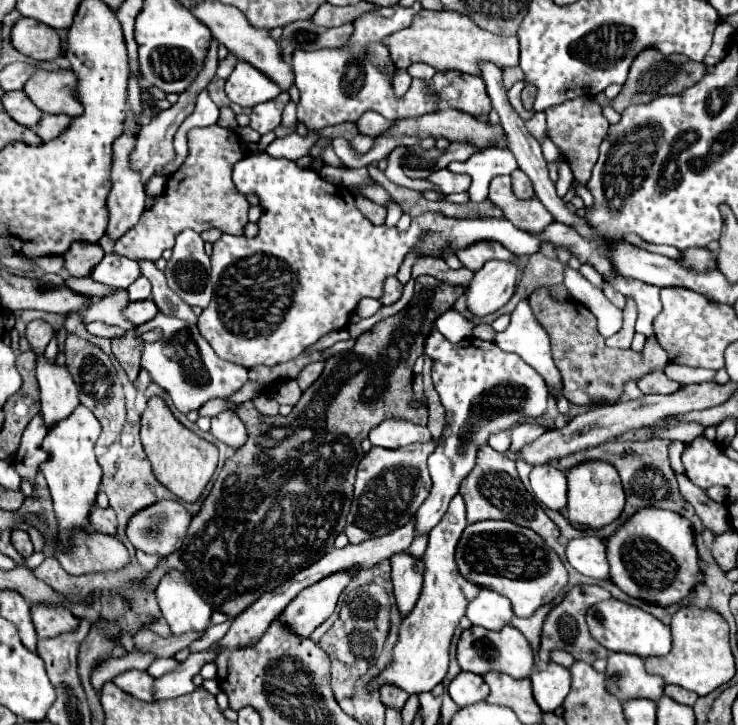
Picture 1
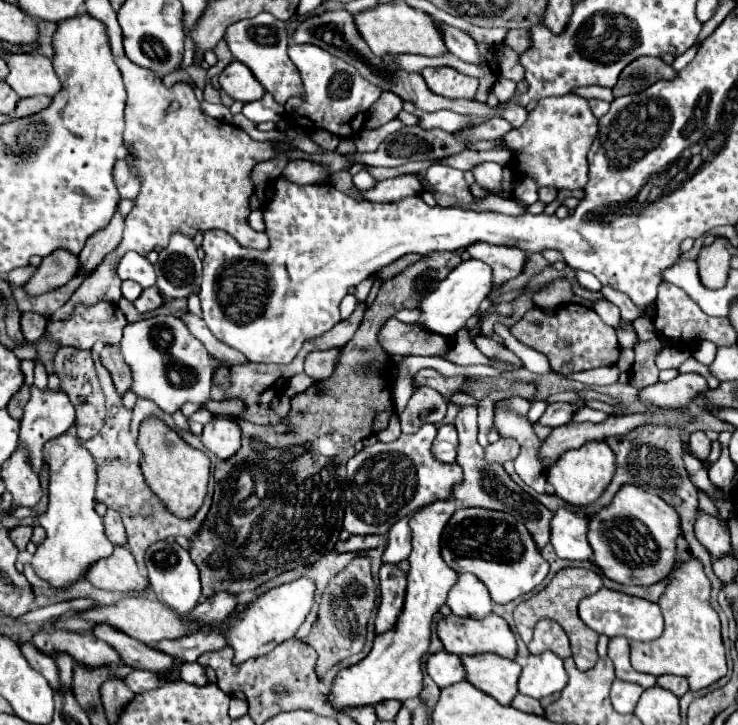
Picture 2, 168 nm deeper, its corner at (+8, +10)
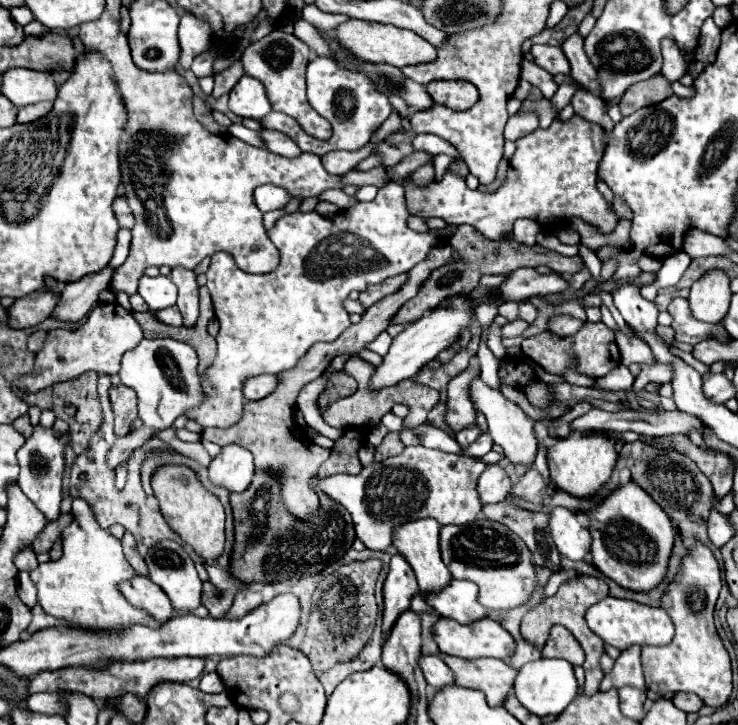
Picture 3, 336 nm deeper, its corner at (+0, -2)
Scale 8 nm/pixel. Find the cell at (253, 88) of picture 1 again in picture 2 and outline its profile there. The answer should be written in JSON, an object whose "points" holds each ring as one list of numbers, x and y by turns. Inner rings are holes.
{"points":[[238,60,230,62,222,70,220,86,228,96,232,96,234,100,240,100,240,102,254,102,264,96,264,88,256,80,252,70]]}

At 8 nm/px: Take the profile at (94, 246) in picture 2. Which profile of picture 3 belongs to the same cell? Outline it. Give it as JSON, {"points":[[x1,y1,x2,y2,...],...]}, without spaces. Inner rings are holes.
{"points":[[110,268,104,272,98,272,96,276,86,276,84,280,78,280,76,284,66,284,62,290,62,298,52,310,52,318,60,322,80,322,90,306,98,302,98,294,108,288,112,278]]}

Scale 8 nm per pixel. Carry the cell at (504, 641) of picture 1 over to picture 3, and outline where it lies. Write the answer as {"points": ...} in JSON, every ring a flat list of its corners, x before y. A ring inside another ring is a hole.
{"points":[[440,618,434,626,432,626,432,636,440,648,440,652,444,654,452,654,452,656,460,656,460,658,500,658,500,660,508,660,516,648,514,638,494,620,484,618,484,620,476,620,472,624,458,624,454,620,448,618]]}

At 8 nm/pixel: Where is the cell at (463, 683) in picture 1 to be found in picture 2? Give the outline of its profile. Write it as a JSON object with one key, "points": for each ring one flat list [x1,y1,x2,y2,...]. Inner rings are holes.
{"points":[[444,650,436,652,436,654,430,654,428,662,426,662,426,668,428,668,428,674,432,676,432,680,440,688,446,688,450,684,466,680,466,668,464,668,462,660,454,654,444,652]]}

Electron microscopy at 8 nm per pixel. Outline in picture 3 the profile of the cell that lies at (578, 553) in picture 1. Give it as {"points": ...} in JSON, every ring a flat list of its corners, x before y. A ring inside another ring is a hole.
{"points":[[552,508,548,518,550,534,562,556,570,560,586,560,590,552,590,532,582,526,574,512,566,508]]}

